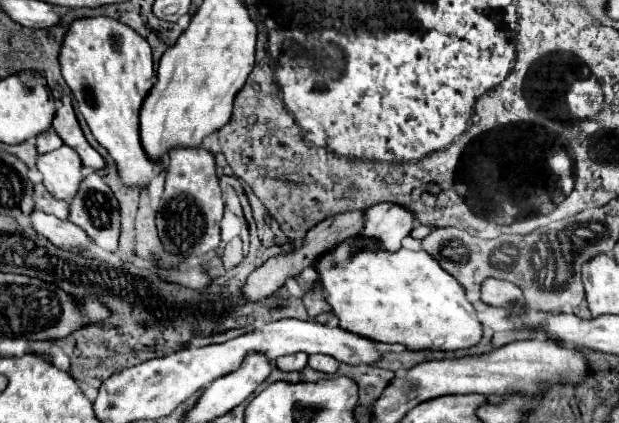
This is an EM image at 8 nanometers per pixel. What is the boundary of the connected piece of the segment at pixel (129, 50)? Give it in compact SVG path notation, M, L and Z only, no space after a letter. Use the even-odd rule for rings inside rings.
M110 17L78 19L72 23L62 51L62 75L72 89L94 139L110 153L120 181L126 187L144 189L164 171L162 161L152 161L140 143L140 107L154 85L150 45L128 25Z

